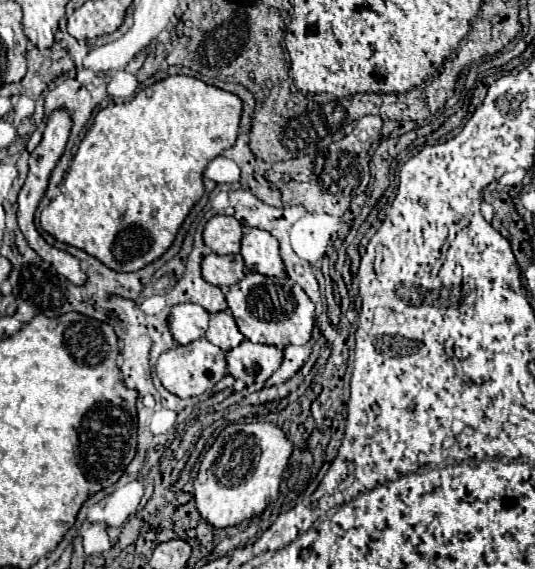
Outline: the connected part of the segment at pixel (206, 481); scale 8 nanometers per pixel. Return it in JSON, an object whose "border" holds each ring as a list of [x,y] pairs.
{"border":[[[238,422],[226,426],[204,454],[200,462],[200,472],[194,480],[194,498],[200,516],[216,528],[226,528],[236,526],[256,514],[262,514],[264,508],[274,504],[278,498],[278,486],[290,454],[292,454],[292,440],[282,428],[278,428],[272,422]]]}

